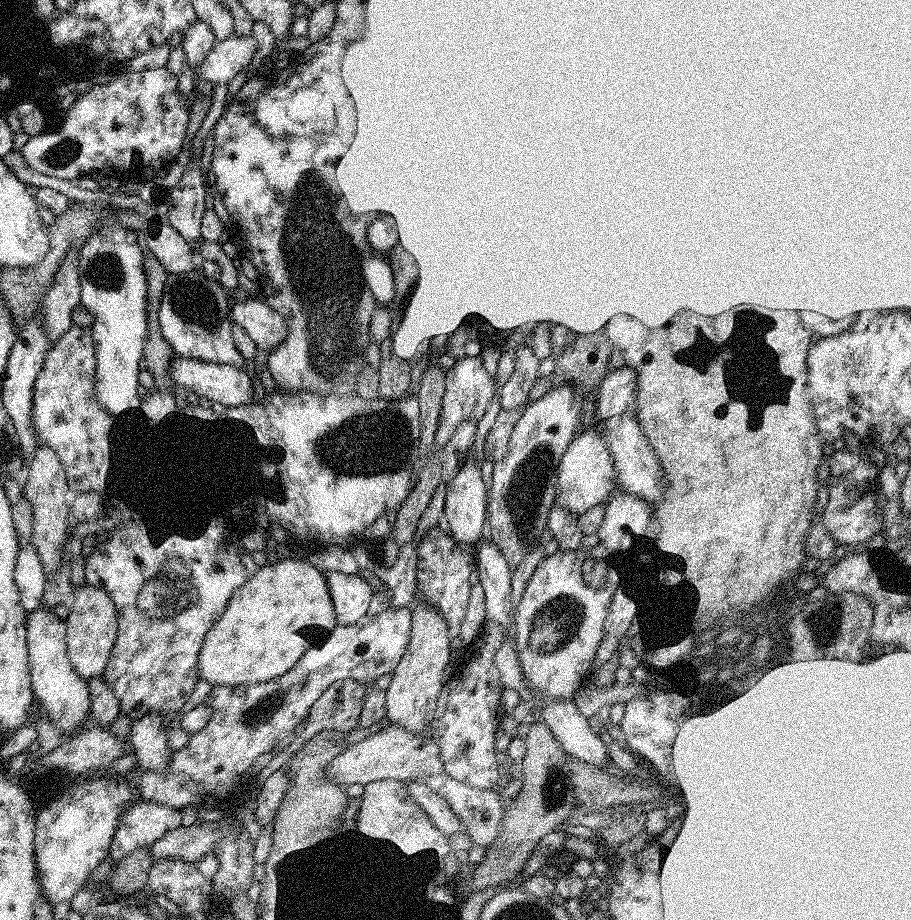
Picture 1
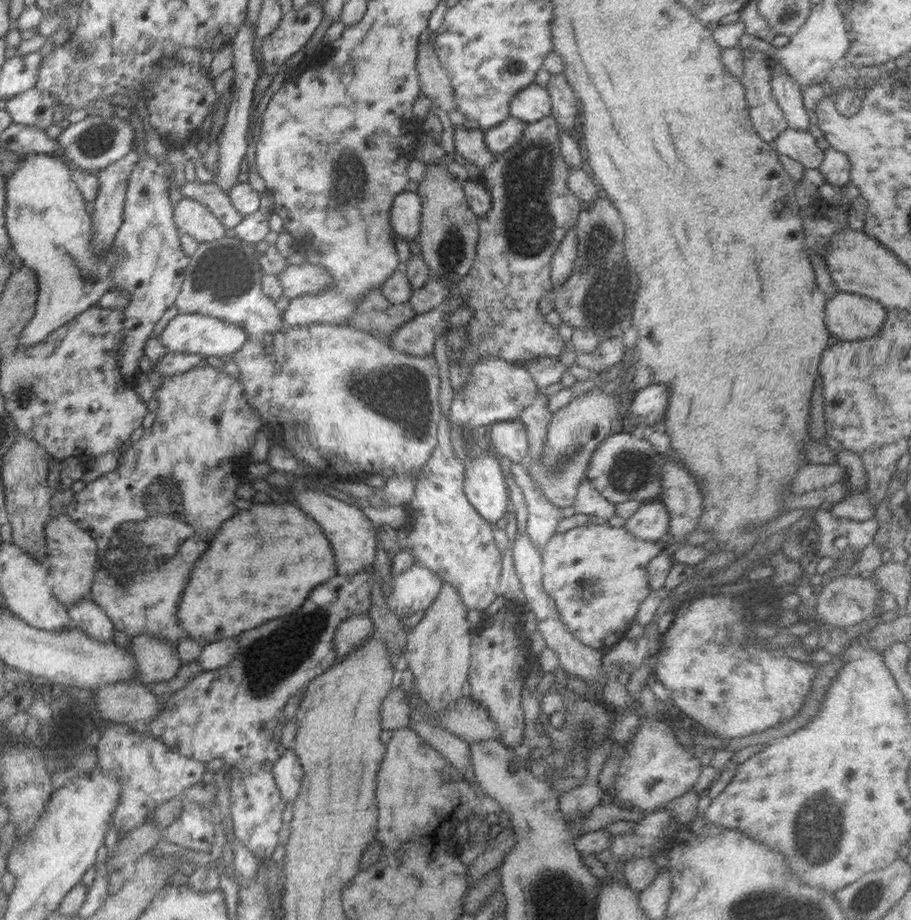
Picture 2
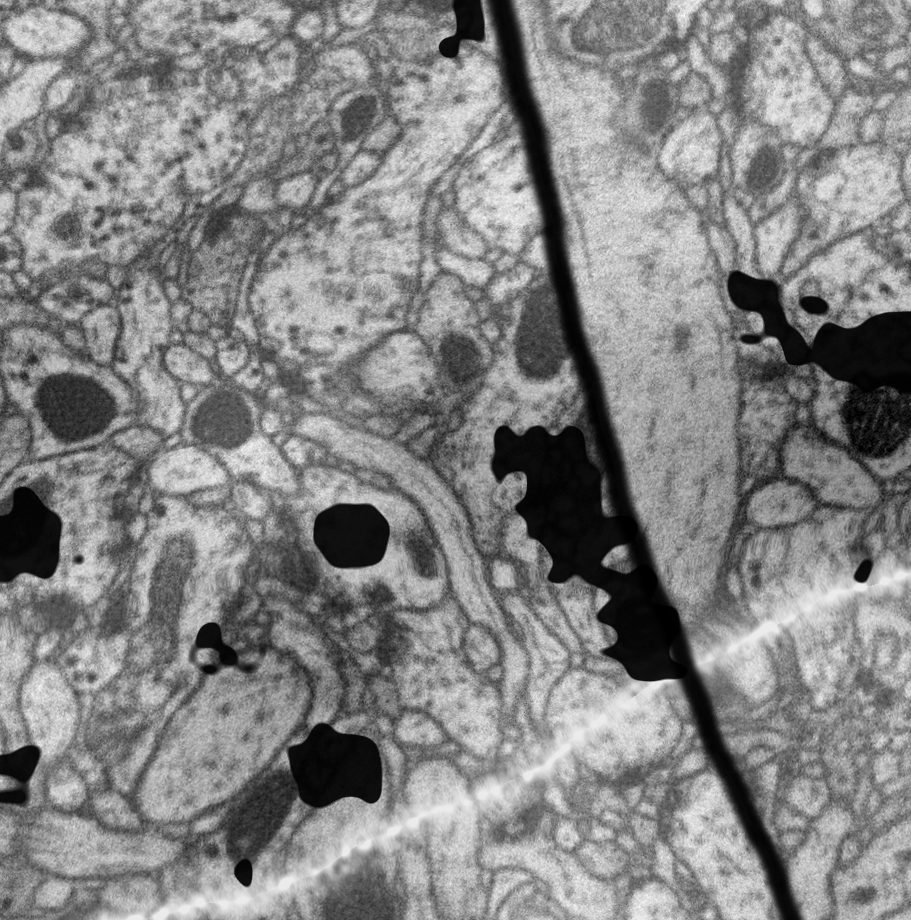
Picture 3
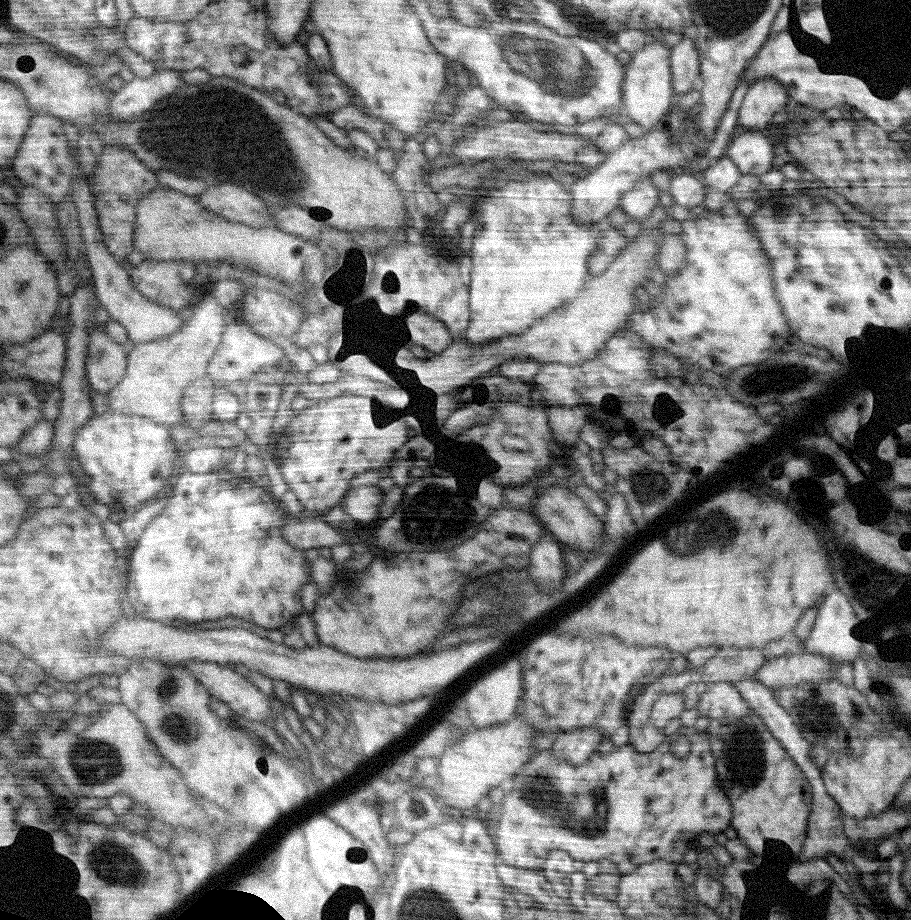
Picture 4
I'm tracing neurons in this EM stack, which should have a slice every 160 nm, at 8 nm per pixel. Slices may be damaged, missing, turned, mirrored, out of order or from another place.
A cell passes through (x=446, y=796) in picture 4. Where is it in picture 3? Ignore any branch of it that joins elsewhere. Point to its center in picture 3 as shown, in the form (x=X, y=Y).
(x=837, y=480)

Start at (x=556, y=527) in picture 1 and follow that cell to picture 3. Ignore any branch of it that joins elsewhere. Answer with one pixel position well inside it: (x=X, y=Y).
(x=577, y=603)

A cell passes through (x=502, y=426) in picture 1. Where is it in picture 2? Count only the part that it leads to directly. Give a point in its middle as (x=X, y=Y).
(x=510, y=440)

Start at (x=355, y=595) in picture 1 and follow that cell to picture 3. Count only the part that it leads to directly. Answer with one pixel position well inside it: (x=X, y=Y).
(x=291, y=630)

